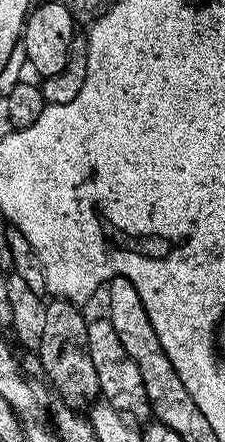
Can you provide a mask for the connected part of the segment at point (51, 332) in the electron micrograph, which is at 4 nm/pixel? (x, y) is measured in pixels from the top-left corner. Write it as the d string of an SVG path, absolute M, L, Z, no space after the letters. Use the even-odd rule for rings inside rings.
M57 298L51 299L45 309L44 334L41 335L36 349L45 379L50 379L51 386L58 391L57 395L67 404L89 405L99 395L99 391L96 366L92 366L92 354L88 354L87 317L82 317L83 309L79 305Z

